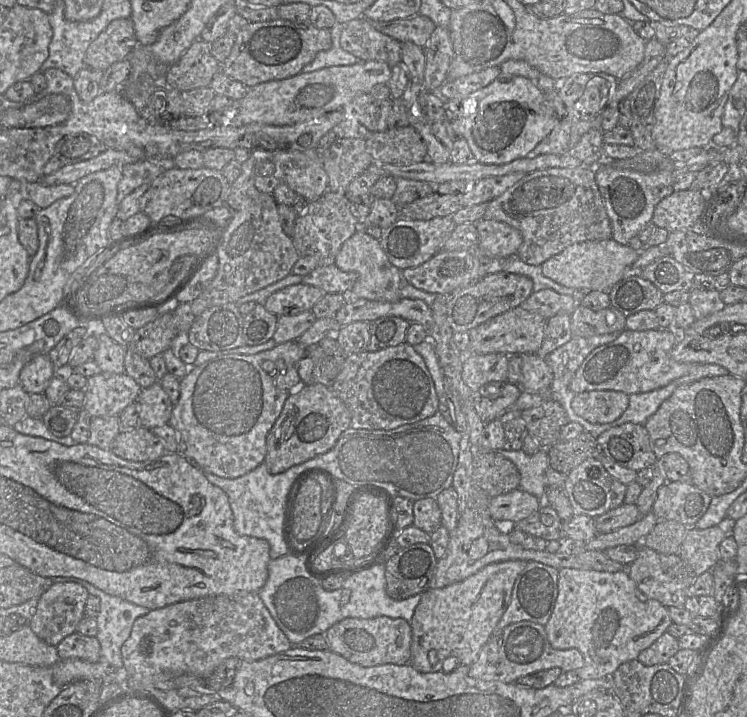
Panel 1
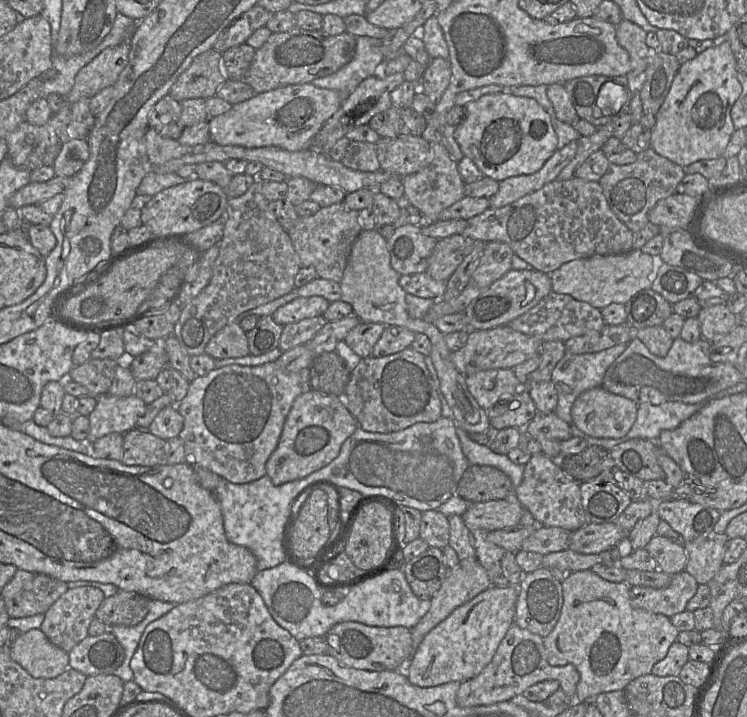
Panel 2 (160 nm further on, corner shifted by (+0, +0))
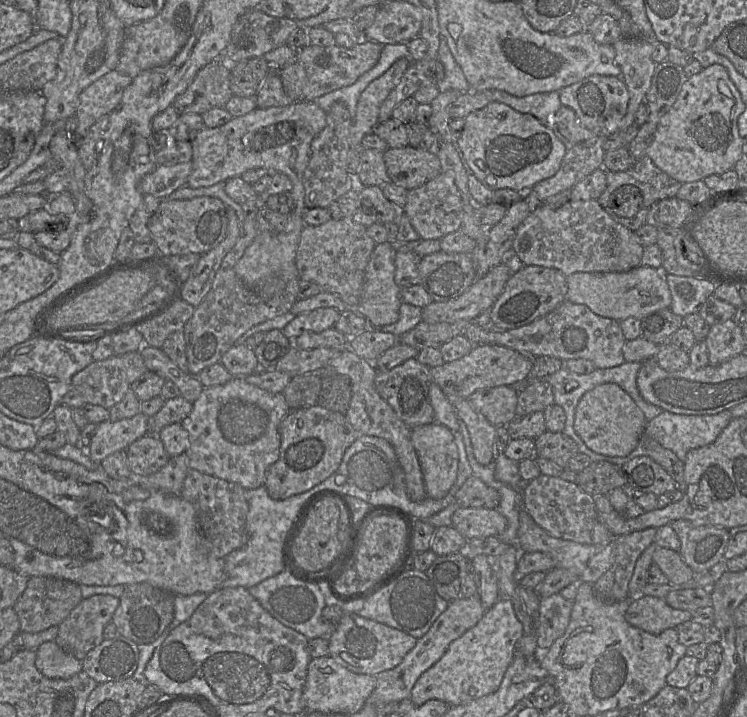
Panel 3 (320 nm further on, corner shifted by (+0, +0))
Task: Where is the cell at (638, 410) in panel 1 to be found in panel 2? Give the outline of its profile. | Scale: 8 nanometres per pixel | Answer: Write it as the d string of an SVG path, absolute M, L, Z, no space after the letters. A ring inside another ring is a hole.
M665 402L662 404L638 404L635 423L624 441L643 438L657 443L663 430L676 429L682 422L696 414L703 404Z

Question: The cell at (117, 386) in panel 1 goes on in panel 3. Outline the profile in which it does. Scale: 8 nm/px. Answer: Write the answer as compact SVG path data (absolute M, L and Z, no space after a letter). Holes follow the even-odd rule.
M142 412L119 421L97 424L95 435L88 447L88 456L100 463L107 456L127 447L148 434L148 417Z

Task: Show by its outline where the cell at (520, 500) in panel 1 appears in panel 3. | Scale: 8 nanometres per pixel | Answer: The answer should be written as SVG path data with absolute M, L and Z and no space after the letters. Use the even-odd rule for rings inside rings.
M458 507L452 515L452 526L466 539L501 535L507 519L497 508Z

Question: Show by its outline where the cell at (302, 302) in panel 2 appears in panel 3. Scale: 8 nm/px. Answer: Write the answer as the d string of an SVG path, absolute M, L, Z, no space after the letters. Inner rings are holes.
M319 308L294 317L282 330L289 339L295 339L305 331L322 332L334 328L340 312L334 308Z

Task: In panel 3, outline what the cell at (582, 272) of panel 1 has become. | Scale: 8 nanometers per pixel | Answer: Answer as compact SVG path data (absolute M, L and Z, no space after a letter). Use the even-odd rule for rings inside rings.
M639 265L625 272L576 272L566 277L565 300L582 304L595 314L621 321L629 317L638 320L662 309L670 309L672 297L666 280L655 268Z

